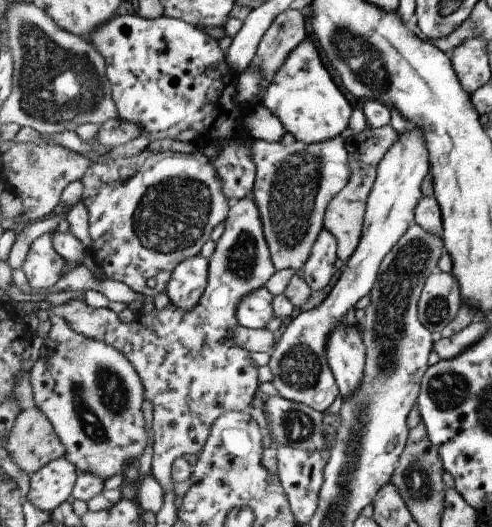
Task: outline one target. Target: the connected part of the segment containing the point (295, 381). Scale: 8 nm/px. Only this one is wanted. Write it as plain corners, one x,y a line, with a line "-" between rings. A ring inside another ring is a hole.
407,123
406,130
399,134
397,141
392,145
392,148
385,154
377,170
376,182
374,183
372,193
368,197
368,207
366,210
366,218
364,221
364,235
360,243
360,247
352,258
344,263
342,273
336,281
333,289
330,291
326,299
315,306
313,309
306,312
301,312
289,323
284,334
276,343
273,353
271,354
270,368
274,373
273,385
279,391
280,395
288,400
307,404
314,407
320,412
329,409
337,397
342,397
339,384
336,376
333,373
332,367
327,359
327,345
329,336
333,330
345,319
347,311
354,307
365,295
370,295
373,286
376,285
380,267
385,259
385,256
400,242
400,239
409,231
409,228
416,221
416,209
423,199
423,181
432,169
430,161
430,153
428,141
425,137
424,129
421,126
411,125

